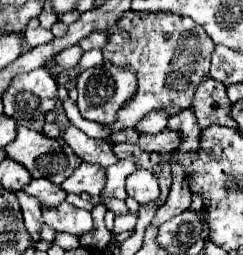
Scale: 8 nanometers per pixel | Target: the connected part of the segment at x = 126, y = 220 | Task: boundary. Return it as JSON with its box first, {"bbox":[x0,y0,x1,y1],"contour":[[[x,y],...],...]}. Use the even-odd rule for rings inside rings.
{"bbox":[113,213,137,235],"contour":[[[127,213],[127,215],[117,215],[117,217],[115,217],[113,235],[125,233],[125,231],[133,231],[133,229],[135,229],[135,223],[137,223],[137,215],[133,215],[133,213]]]}

